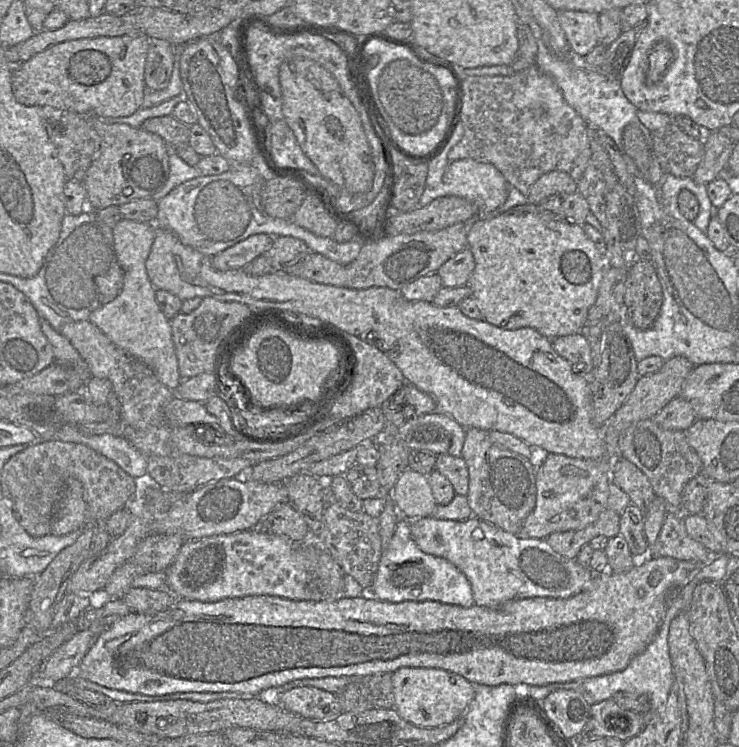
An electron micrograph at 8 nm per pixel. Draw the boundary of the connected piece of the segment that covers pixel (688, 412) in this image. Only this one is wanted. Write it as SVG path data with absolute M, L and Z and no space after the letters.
M677 396L662 408L653 420L662 428L686 431L697 417L692 405L681 396Z

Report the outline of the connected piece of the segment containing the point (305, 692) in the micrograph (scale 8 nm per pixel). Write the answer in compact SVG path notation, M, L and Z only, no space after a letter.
M300 686L284 692L280 705L305 719L328 720L342 714L337 695L315 687Z

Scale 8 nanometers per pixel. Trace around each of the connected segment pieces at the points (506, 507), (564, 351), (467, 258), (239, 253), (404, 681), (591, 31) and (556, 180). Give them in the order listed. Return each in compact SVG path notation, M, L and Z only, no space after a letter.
M466 428L462 458L469 473L467 499L473 516L519 535L525 519L536 505L536 468L531 461L494 444L489 431Z
M584 333L560 336L551 340L555 352L567 360L575 373L589 376L593 371L591 349Z
M466 248L440 266L437 274L442 286L456 288L468 285L468 280L475 267L472 252Z
M255 234L211 257L213 268L219 271L241 269L271 246L273 238L267 234Z
M403 667L392 673L394 709L417 727L440 727L460 717L474 698L473 684L463 676L439 668Z
M558 11L558 20L570 49L577 58L584 58L599 43L599 14Z
M551 171L540 176L532 185L527 199L529 203L539 204L555 194L571 194L577 192L577 181L563 171Z

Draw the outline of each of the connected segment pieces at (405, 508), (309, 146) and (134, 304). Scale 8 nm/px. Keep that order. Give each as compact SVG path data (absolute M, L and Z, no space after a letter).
M409 468L397 479L391 499L400 515L410 521L431 516L437 505L427 476Z
M292 59L280 65L279 82L283 119L320 175L349 193L368 192L374 179L370 146L359 114L335 78L313 60Z
M120 219L112 231L115 257L124 273L123 287L114 300L93 311L89 321L117 347L148 365L158 379L174 391L182 379L172 338L171 320L164 315L156 301L156 289L145 266L155 238L156 225Z

